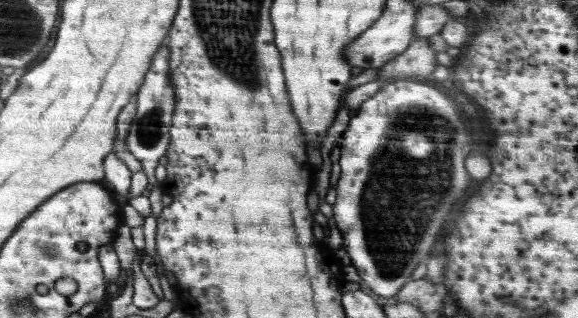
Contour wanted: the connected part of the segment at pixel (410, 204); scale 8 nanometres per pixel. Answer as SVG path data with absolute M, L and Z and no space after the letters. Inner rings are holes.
M398 79L397 81L385 84L370 100L364 101L358 112L353 112L348 128L343 132L338 146L341 150L341 155L339 156L341 175L335 188L337 199L333 204L334 220L336 220L336 224L338 224L338 228L343 236L343 246L351 258L351 264L355 266L362 282L366 283L374 294L378 294L382 298L390 298L399 294L404 284L406 284L406 280L410 278L412 270L418 266L418 262L422 262L430 254L434 242L440 238L440 234L444 230L444 224L446 224L450 212L466 196L466 190L472 184L468 172L464 170L464 160L468 158L468 152L470 152L470 134L466 132L466 126L460 120L460 112L456 110L454 102L446 94L442 94L436 88L426 86L426 84L420 83L420 81ZM428 156L430 156L430 164L426 164L426 162L420 164Z

